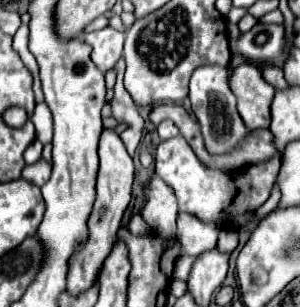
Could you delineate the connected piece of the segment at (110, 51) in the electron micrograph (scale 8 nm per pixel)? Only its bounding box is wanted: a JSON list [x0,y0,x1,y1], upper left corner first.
[84,26,124,72]

